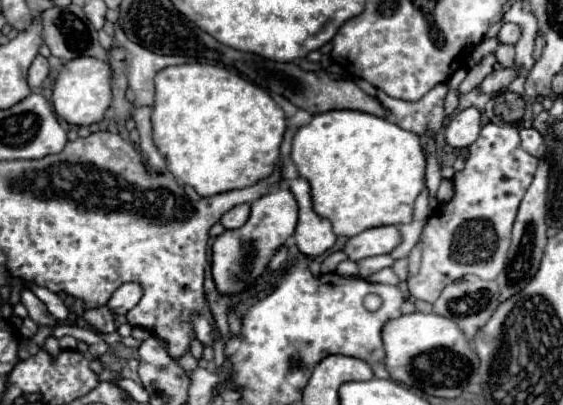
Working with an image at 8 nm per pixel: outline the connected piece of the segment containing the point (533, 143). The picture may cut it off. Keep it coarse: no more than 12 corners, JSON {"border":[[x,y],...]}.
{"border":[[521,128],[521,146],[537,156],[543,136],[535,128]]}

